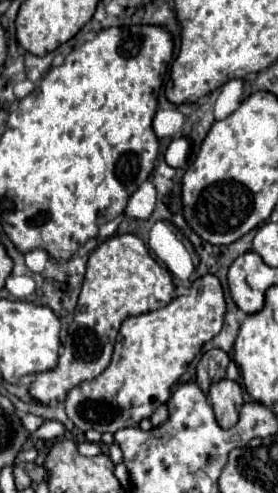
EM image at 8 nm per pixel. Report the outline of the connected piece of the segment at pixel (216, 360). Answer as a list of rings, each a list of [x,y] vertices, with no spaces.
[[[210,349],[208,353],[204,353],[204,357],[198,363],[198,373],[196,373],[196,381],[204,393],[208,393],[212,383],[218,383],[226,377],[228,363],[230,363],[228,353],[220,349]]]

